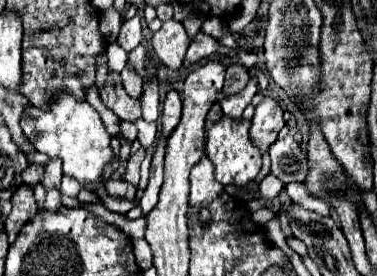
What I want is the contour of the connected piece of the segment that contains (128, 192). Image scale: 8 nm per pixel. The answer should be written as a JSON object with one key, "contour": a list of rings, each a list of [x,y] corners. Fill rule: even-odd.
{"contour":[[[107,179],[105,181],[105,189],[111,197],[117,197],[117,199],[125,199],[125,201],[135,201],[135,193],[137,193],[137,187],[123,181],[123,179]]]}

